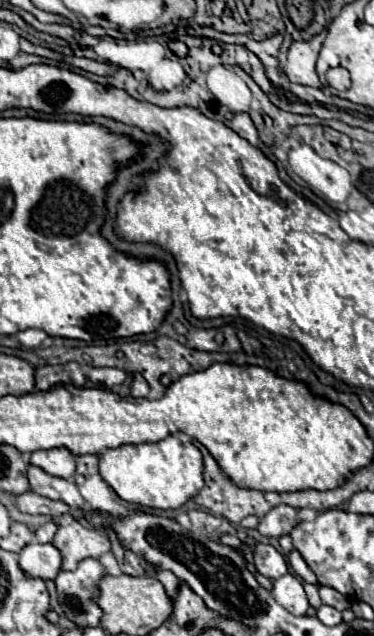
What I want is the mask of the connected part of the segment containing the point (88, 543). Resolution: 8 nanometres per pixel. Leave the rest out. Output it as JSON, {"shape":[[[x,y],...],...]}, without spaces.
{"shape":[[[76,519],[58,527],[52,545],[62,553],[64,571],[74,571],[78,561],[86,557],[98,559],[110,551],[110,539],[106,533],[88,527]]]}

